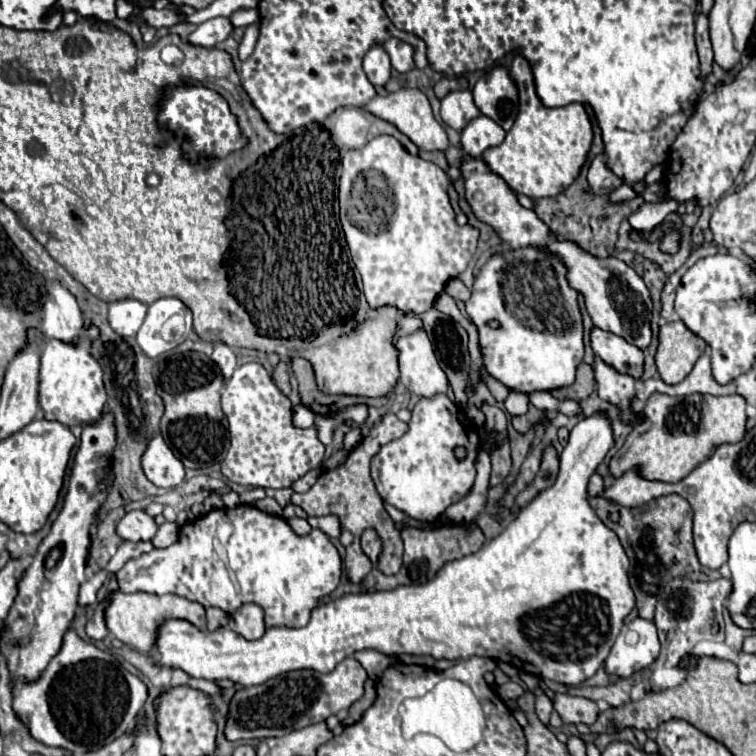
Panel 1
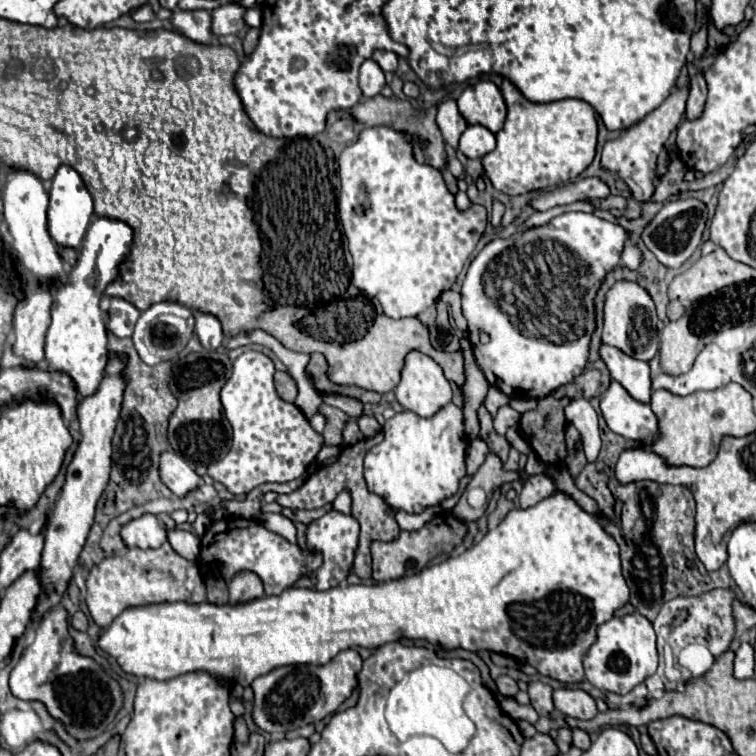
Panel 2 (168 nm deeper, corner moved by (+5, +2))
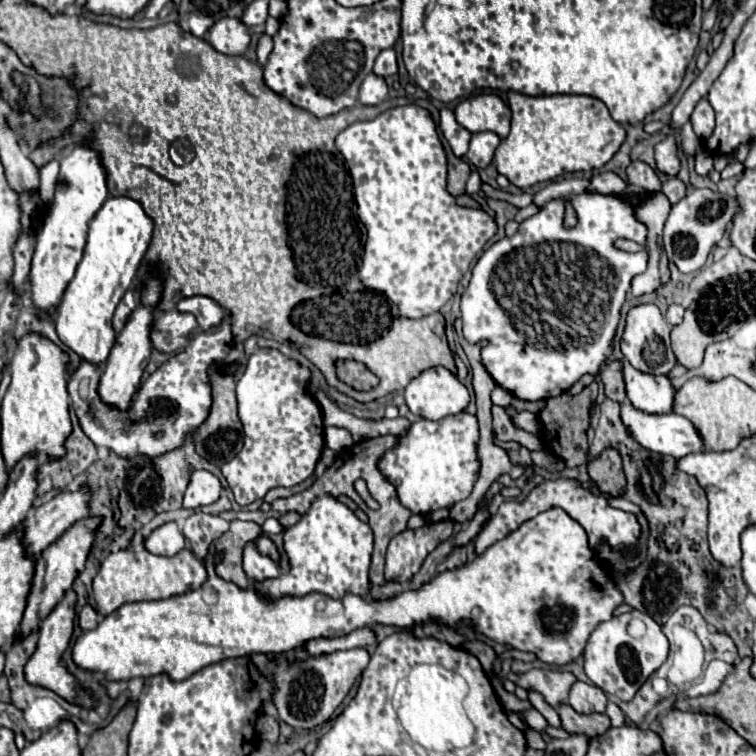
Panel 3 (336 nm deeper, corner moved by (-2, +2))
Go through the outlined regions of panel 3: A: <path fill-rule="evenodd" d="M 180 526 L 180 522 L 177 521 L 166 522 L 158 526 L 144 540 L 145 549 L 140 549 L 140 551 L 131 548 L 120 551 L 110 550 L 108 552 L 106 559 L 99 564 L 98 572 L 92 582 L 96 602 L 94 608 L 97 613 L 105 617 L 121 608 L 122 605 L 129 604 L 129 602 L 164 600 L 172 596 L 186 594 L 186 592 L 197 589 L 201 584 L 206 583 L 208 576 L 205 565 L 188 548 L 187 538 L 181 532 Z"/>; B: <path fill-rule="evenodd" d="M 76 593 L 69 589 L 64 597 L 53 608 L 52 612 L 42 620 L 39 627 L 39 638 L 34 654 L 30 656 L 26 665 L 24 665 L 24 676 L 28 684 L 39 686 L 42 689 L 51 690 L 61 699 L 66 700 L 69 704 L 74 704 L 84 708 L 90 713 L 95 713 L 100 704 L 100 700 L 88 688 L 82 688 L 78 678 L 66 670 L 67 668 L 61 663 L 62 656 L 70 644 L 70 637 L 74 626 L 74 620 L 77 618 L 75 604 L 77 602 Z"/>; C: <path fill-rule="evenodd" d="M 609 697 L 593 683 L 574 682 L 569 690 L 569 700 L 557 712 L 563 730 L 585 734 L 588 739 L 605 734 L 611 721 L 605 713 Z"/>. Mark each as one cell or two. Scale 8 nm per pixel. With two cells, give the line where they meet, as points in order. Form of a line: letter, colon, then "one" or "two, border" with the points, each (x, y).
A: two, border (187, 547), (184, 546), (173, 555), (168, 556), (158, 555), (145, 549)
B: one
C: two, border (566, 703), (578, 713), (604, 713)

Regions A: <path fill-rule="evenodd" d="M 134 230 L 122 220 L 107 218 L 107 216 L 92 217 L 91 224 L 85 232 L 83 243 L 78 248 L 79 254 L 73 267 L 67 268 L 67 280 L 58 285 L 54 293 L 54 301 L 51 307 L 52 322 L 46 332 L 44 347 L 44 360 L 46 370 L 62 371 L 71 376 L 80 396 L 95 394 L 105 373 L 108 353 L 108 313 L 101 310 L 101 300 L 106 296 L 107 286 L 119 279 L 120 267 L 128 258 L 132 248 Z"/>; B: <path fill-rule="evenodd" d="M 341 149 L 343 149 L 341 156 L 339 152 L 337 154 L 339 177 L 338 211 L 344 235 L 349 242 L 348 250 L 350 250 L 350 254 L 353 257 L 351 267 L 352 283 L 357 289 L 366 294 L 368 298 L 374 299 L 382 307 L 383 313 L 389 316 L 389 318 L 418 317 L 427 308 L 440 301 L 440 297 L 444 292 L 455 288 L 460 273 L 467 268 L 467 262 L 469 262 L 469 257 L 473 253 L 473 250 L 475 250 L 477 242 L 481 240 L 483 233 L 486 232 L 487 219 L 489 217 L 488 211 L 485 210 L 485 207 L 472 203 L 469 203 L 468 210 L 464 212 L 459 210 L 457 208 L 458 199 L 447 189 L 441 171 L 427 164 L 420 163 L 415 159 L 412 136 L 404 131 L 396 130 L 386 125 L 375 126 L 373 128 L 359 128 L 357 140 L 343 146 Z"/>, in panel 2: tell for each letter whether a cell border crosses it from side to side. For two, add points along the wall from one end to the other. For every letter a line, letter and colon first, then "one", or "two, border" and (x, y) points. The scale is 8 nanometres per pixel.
A: one
B: one

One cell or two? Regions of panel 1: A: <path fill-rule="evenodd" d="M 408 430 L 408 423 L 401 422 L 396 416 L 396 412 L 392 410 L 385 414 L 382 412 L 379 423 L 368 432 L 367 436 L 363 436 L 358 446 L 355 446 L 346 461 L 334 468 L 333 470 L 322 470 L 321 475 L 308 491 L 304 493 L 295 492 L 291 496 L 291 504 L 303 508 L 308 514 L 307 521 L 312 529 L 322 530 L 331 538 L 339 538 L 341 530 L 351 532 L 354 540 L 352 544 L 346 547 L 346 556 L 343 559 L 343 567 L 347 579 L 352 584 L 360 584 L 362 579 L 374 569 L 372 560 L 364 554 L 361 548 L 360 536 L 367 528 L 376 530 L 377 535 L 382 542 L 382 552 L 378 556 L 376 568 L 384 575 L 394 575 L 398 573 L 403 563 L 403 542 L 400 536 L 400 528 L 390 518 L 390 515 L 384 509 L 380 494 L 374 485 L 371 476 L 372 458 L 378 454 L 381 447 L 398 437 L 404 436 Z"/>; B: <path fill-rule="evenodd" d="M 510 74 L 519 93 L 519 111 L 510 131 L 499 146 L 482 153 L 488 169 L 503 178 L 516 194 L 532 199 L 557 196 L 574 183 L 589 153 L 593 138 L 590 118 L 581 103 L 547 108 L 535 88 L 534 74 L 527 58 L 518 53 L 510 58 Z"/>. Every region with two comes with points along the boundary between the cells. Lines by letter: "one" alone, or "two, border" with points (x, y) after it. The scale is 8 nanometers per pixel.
A: two, border (309, 517), (331, 513), (339, 520), (341, 529)
B: one

